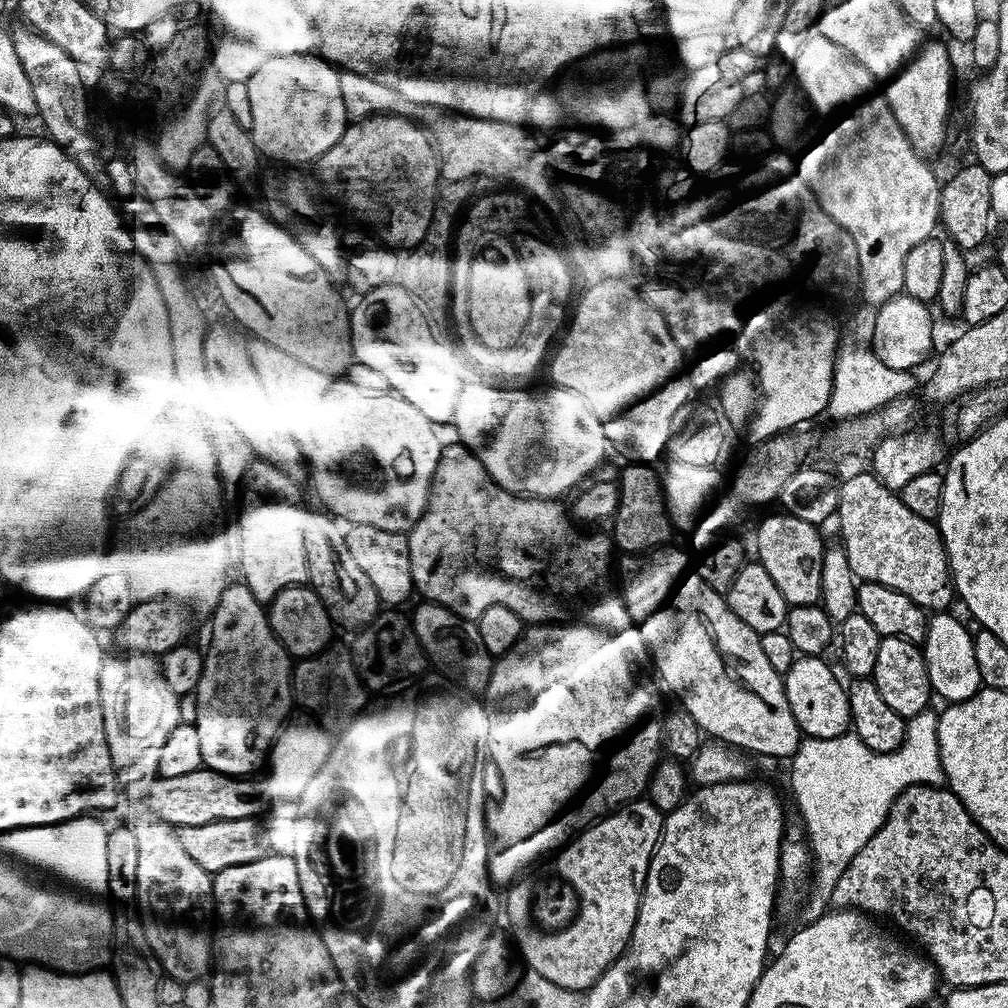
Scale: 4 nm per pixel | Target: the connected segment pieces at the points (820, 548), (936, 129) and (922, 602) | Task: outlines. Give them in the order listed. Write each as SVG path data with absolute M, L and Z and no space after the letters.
M776 510L760 524L756 532L756 552L758 563L766 566L770 578L782 590L782 598L786 598L789 606L793 604L820 604L820 587L822 586L823 556L826 541L820 537L821 529L810 522L802 522L802 518L791 516L783 510Z
M942 45L932 48L932 56L916 56L888 84L886 99L903 125L917 152L936 152L948 136L948 111L952 108L952 60Z
M871 471L856 472L847 481L846 479L840 486L840 510L838 513L838 521L840 520L840 532L843 548L849 558L849 568L855 579L860 582L878 582L882 586L890 586L894 590L898 590L902 594L906 594L906 598L910 598L915 604L925 610L944 610L949 607L948 603L954 600L954 588L950 583L950 569L948 566L948 551L944 549L944 540L940 536L939 527L933 521L926 518L918 518L918 514L914 514L906 507L906 502L900 500L899 495L890 491L886 485L873 476Z

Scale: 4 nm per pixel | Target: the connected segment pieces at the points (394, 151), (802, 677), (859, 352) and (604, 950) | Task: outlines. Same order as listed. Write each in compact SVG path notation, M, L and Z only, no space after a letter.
M404 116L351 121L340 141L315 161L315 168L321 186L337 196L350 215L372 224L385 245L411 250L424 241L442 177L432 140L416 121Z
M801 655L790 666L788 672L783 673L786 698L790 702L790 710L798 722L801 733L805 737L838 738L849 731L852 723L850 706L848 705L848 690L838 677L832 673L830 665L820 656Z
M860 306L860 309L852 316L852 321L848 324L848 329L843 329L842 343L838 349L838 359L836 362L836 377L832 380L832 396L828 400L827 411L833 412L836 418L847 418L849 416L865 416L866 413L872 412L876 408L881 408L886 402L890 402L899 396L906 396L915 393L916 380L911 371L899 372L890 366L886 366L886 362L882 362L882 358L878 358L876 349L872 346L874 338L874 322L876 321L877 309L872 306Z
M637 798L623 805L619 810L613 811L611 814L595 821L591 826L585 827L575 839L565 843L551 858L545 859L543 863L531 873L533 876L530 877L529 880L524 880L525 878L517 879L515 883L507 889L507 892L509 891L508 916L512 919L513 928L511 928L511 931L514 933L514 939L518 945L519 951L522 953L523 959L526 961L527 967L531 969L531 971L542 973L546 978L550 978L550 982L554 982L563 988L588 990L591 989L592 985L595 984L609 968L611 968L612 963L624 954L624 949L628 947L631 941L632 933L636 931L636 922L640 919L642 893L648 879L648 871L652 865L652 858L656 854L656 845L660 843L660 838L664 835L665 819L665 813L656 808L651 799Z

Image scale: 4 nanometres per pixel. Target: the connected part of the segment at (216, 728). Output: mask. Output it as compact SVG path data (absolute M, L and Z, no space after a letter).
M242 582L229 583L222 590L222 598L210 613L210 620L212 641L204 652L204 673L194 693L194 700L204 704L194 717L198 743L202 745L202 758L207 767L227 776L247 776L255 773L259 764L261 767L285 719L283 710L276 704L286 703L288 696L290 700L290 656L269 625L265 605L257 602Z

